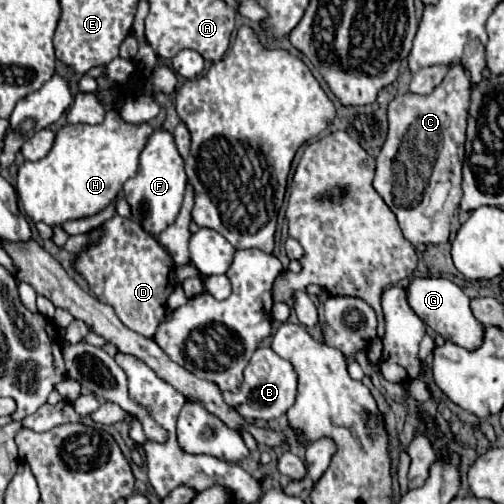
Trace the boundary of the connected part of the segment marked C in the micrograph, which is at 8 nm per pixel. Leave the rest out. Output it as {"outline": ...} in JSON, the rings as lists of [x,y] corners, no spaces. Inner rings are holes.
{"outline":[[[451,64],[443,82],[427,96],[421,94],[401,94],[389,102],[387,118],[389,132],[381,152],[377,156],[377,172],[373,178],[373,188],[385,200],[385,204],[395,212],[403,236],[411,244],[441,244],[449,240],[449,226],[459,208],[461,190],[461,164],[465,158],[465,128],[467,128],[467,104],[469,104],[471,82],[461,64]]]}

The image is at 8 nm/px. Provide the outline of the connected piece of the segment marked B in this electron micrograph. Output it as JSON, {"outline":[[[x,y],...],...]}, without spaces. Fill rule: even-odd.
{"outline":[[[261,346],[255,350],[253,358],[243,370],[243,382],[237,392],[224,391],[223,398],[227,404],[231,404],[241,416],[247,420],[273,420],[285,414],[293,402],[295,402],[295,392],[297,392],[297,380],[295,380],[295,370],[287,360],[277,356],[271,348]]]}

